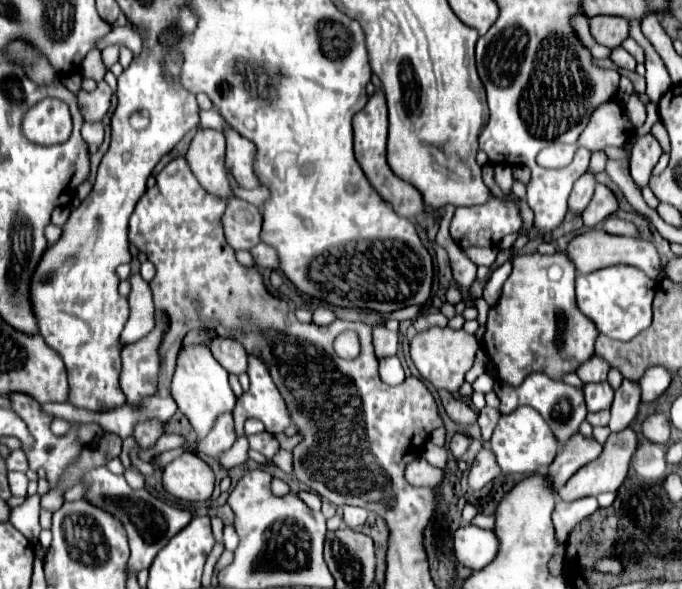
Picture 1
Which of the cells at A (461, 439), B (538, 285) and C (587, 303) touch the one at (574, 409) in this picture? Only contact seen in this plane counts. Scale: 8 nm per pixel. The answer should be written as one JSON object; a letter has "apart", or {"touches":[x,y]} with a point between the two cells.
{"A":"apart","B":{"touches":[527,376]},"C":"apart"}

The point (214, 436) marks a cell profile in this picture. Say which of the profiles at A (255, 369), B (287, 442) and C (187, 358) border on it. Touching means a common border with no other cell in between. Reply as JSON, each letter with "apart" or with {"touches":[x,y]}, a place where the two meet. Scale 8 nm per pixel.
{"A":{"touches":[233,426]},"B":"apart","C":{"touches":[212,424]}}

